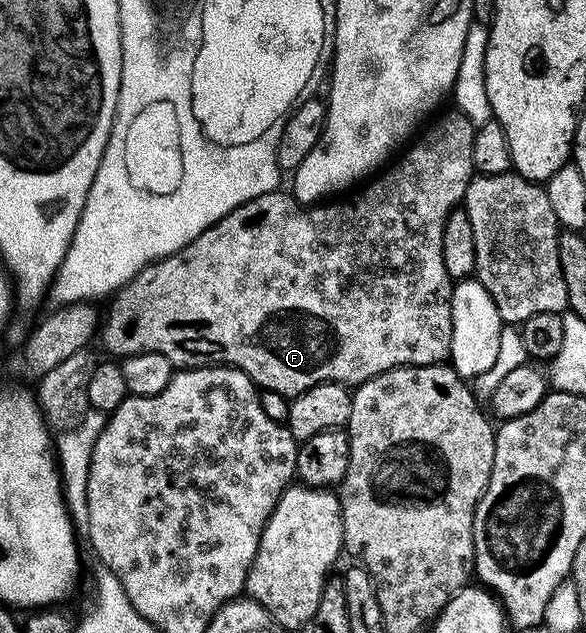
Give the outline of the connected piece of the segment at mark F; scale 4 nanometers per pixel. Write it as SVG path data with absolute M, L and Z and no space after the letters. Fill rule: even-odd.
M462 113L454 114L437 120L423 136L422 134L418 136L419 147L408 146L402 152L403 160L400 163L390 164L391 171L395 174L395 192L392 195L391 179L383 175L380 179L372 178L362 188L364 191L359 196L348 194L322 205L298 203L294 195L283 189L261 193L261 197L245 201L240 207L221 217L221 221L202 231L196 239L189 241L189 245L185 245L177 253L166 255L163 259L156 259L154 263L143 268L127 286L119 288L117 294L110 300L111 308L105 311L105 318L97 332L98 342L103 342L104 349L111 354L108 356L144 355L152 351L165 357L175 369L179 367L211 369L216 365L236 367L238 371L245 372L255 382L256 387L288 397L300 395L305 389L318 383L341 383L354 389L389 369L406 366L424 367L450 360L453 281L445 269L445 257L441 257L441 233L445 229L449 213L462 204L465 189L476 174L473 165L473 137L476 126Z

